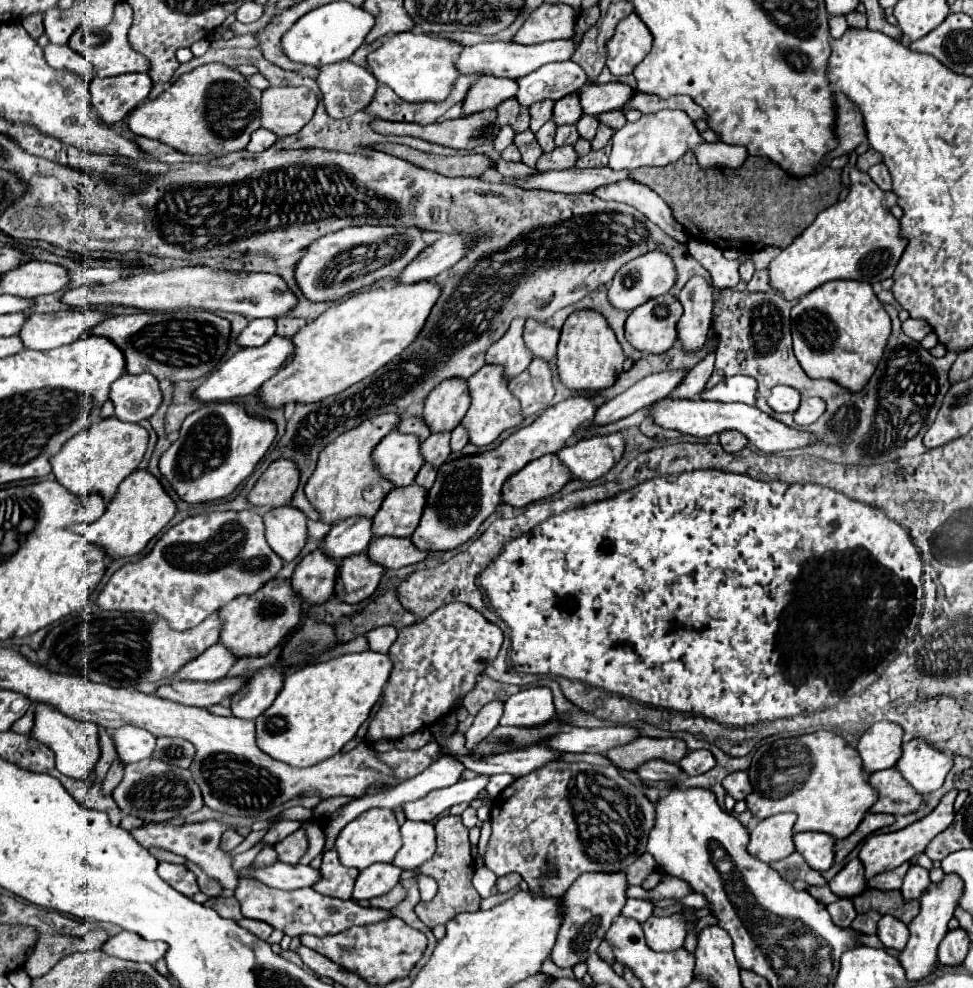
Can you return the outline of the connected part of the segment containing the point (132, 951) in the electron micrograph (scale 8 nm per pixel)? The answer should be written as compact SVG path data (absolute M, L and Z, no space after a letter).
M120 932L114 938L110 938L104 948L108 956L116 956L122 960L132 960L132 962L148 962L156 964L160 958L164 958L168 944L164 942L146 942L134 932Z

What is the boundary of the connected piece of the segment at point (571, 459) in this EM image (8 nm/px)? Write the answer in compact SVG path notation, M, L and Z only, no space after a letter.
M620 432L608 436L584 438L572 446L564 446L558 452L562 464L566 464L574 478L596 480L602 478L624 454L624 436Z

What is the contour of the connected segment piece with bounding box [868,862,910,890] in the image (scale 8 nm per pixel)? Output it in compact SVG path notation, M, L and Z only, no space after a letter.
M908 862L890 870L890 872L882 872L878 874L876 878L868 880L868 888L874 888L874 890L898 890L902 886L902 880L904 880L904 874L908 872Z

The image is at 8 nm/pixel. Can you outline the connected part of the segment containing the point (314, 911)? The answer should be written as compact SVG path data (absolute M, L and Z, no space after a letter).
M240 880L234 896L238 898L242 906L242 914L252 920L262 920L270 924L276 930L282 930L288 936L328 936L342 932L350 926L364 926L364 924L376 924L380 920L390 918L390 912L378 910L378 908L362 908L354 900L340 900L330 896L320 896L312 888L300 888L300 890L276 890L260 884L258 880Z

